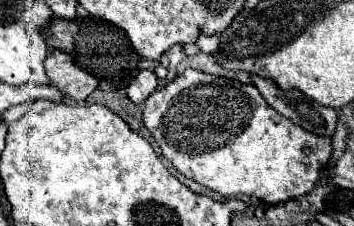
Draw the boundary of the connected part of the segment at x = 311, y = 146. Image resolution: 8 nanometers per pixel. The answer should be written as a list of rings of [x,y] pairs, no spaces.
[[[185,70],[165,88],[155,90],[155,94],[151,94],[145,102],[143,122],[159,144],[163,156],[183,176],[219,192],[225,198],[255,196],[269,206],[277,206],[287,200],[311,194],[323,176],[321,170],[333,156],[331,138],[311,134],[309,130],[295,126],[295,122],[291,122],[289,118],[275,114],[275,110],[267,106],[265,98],[255,86],[241,84],[231,78],[205,74],[199,70]]]

